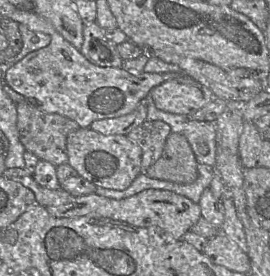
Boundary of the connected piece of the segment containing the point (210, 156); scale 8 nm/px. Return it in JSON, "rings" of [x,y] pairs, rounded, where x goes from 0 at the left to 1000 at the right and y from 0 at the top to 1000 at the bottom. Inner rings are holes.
{"rings":[[[559,333],[541,351],[541,435],[596,435],[633,460],[633,478],[681,489],[737,594],[796,601],[800,591],[800,449],[774,438],[715,435],[700,417],[641,413],[589,399],[567,366]]]}

